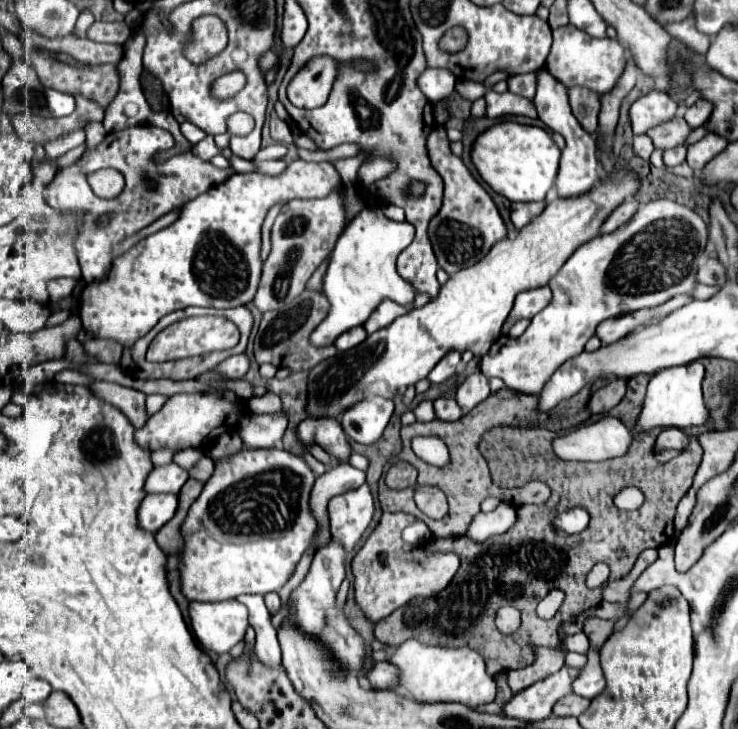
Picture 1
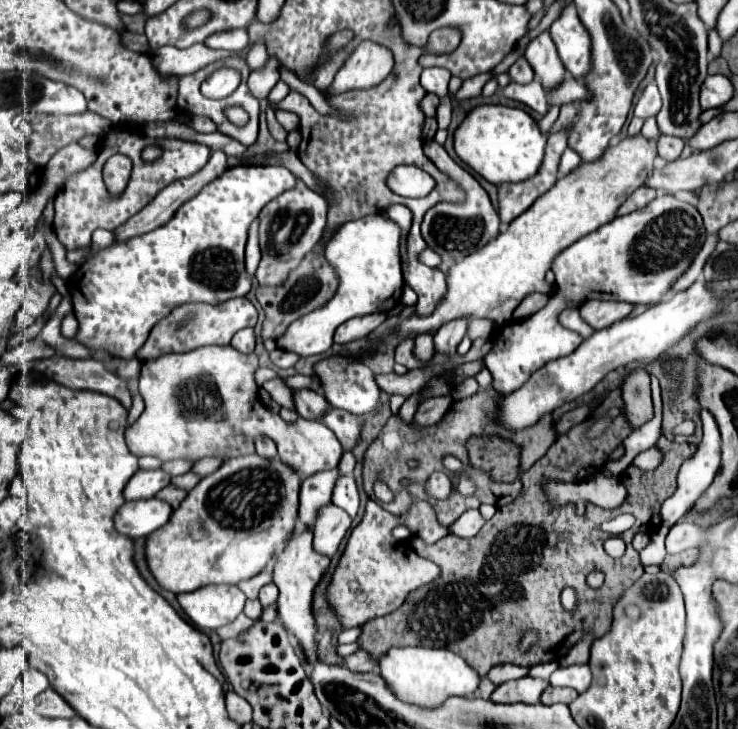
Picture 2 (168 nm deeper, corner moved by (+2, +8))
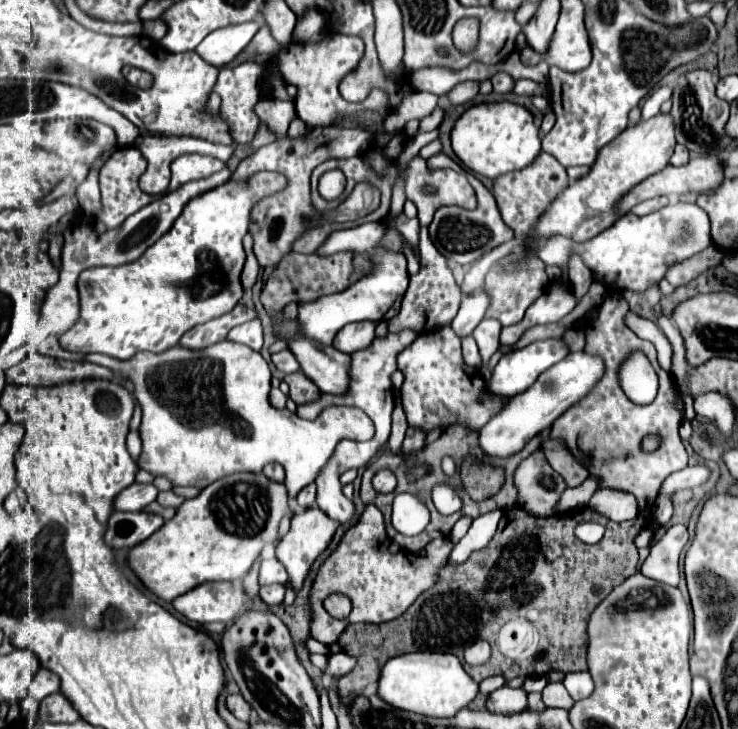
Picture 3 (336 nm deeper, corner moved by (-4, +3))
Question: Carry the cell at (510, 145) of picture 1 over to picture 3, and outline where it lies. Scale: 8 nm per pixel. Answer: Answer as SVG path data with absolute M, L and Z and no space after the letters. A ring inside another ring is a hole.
M511 102L497 104L477 104L469 108L451 130L451 144L457 158L475 174L485 178L499 178L501 174L517 172L529 166L535 156L541 152L539 128L533 122L533 116L523 106Z

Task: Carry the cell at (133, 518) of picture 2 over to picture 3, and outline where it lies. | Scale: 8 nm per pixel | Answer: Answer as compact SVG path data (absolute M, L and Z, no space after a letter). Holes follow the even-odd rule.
M113 512L109 518L109 526L105 532L105 542L119 550L119 548L133 548L153 532L157 532L165 520L159 514L149 512Z

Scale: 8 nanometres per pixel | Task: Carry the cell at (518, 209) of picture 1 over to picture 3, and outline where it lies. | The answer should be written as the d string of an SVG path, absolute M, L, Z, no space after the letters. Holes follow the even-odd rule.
M541 152L531 166L519 172L503 174L493 184L493 196L497 200L497 206L501 210L503 222L515 232L515 238L523 238L531 226L537 222L537 218L545 212L545 208L559 196L559 192L567 186L569 178L565 168L559 164L559 160L551 154Z

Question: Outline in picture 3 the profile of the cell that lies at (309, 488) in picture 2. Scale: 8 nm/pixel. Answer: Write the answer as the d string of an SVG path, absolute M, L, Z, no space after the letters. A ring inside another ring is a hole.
M311 484L311 486L305 486L301 492L299 492L299 496L297 496L297 502L299 502L299 506L301 508L315 508L315 498L317 498L317 488L315 488L315 484Z

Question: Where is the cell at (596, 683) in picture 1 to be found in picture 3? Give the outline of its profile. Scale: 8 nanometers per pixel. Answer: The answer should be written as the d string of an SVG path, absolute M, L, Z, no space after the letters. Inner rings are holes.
M571 672L565 676L563 684L573 700L583 700L593 692L593 680L589 672Z

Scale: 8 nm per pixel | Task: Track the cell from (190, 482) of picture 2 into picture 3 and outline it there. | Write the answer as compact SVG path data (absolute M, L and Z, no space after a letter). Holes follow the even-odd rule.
M161 492L159 496L157 496L157 502L159 504L163 504L163 506L173 506L173 508L177 508L177 506L181 506L183 504L183 496L177 496L175 492Z

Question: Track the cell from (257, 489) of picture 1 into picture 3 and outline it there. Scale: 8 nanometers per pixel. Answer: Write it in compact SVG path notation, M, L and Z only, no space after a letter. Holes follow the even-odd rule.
M237 472L201 490L197 498L185 500L177 514L151 538L129 552L129 566L141 582L165 602L201 586L201 582L241 580L265 544L281 540L279 522L289 514L285 484L271 482L263 472Z

